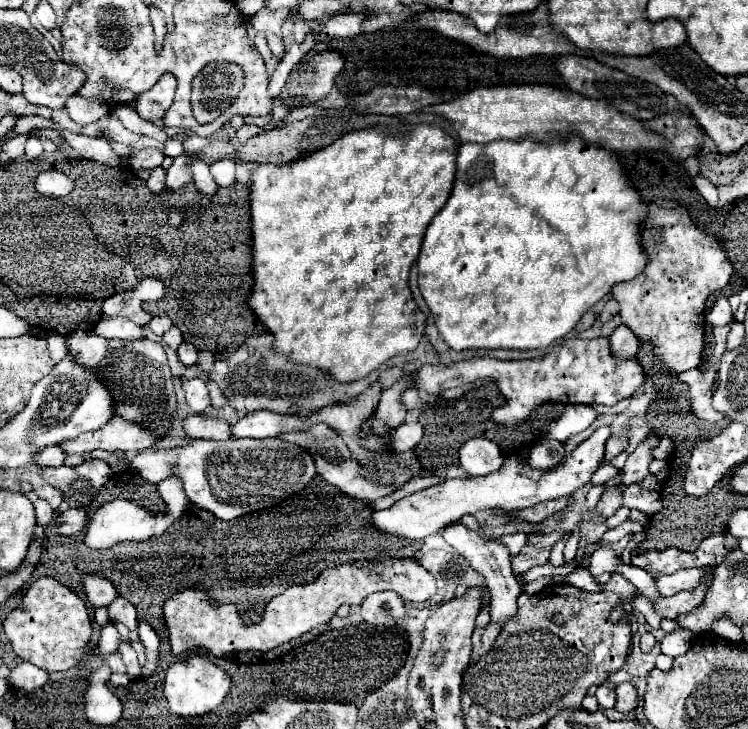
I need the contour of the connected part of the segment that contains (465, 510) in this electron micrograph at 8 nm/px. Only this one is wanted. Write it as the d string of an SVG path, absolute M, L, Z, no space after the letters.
M608 425L596 429L568 457L564 457L560 461L560 465L556 465L554 469L548 469L548 471L532 469L532 467L528 467L528 463L520 463L512 455L504 461L500 471L490 473L488 477L448 479L446 483L412 493L400 501L396 501L388 509L372 511L372 525L382 535L422 541L424 537L438 533L448 523L462 519L462 515L468 515L468 513L474 515L476 511L486 509L486 507L502 507L506 511L516 511L516 509L532 507L542 501L572 497L578 489L582 489L590 481L592 473L598 469L598 463L604 457L604 445L606 445L608 437L610 437Z

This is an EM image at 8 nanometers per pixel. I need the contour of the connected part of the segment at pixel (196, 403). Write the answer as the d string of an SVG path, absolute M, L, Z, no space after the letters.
M194 377L194 379L182 379L182 389L186 395L186 403L196 411L204 411L210 405L210 397L208 397L208 389L204 385L202 379Z

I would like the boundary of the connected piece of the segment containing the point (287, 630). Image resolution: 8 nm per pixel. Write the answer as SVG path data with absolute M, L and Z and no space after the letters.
M374 559L374 561L348 561L322 569L310 583L296 583L284 593L272 597L262 609L256 623L246 623L248 611L238 609L234 603L212 605L200 591L178 593L164 605L164 621L174 655L184 651L204 649L214 657L224 657L232 651L270 651L290 639L308 633L314 627L328 623L340 605L360 605L370 593L396 591L404 601L424 603L436 595L436 577L412 559Z

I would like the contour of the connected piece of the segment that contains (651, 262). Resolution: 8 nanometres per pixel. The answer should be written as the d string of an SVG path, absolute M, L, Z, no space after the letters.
M650 203L646 219L640 223L640 237L648 257L646 267L632 281L616 283L612 289L620 303L620 319L640 339L652 341L658 349L656 357L666 369L674 373L694 369L702 359L704 303L710 293L728 283L732 263L714 237L696 229L683 206L668 209Z

